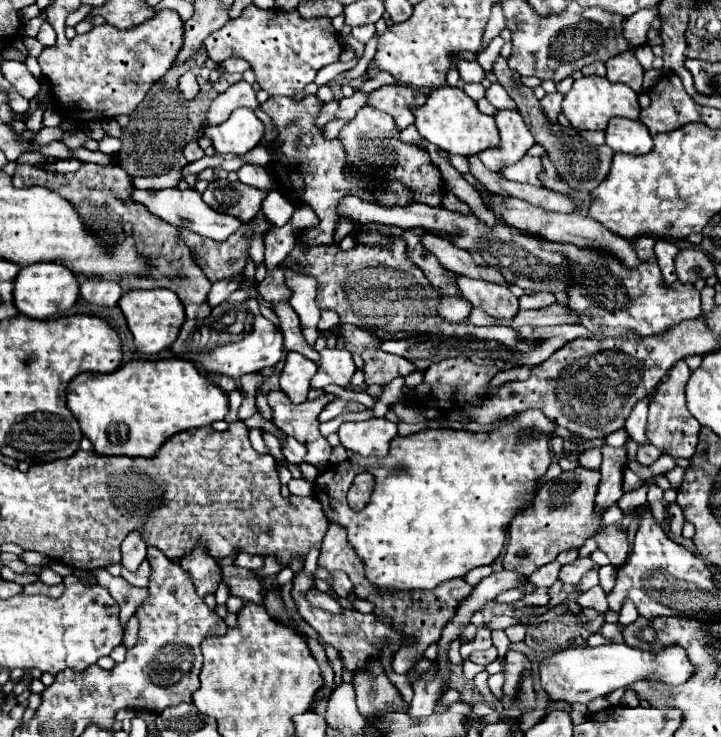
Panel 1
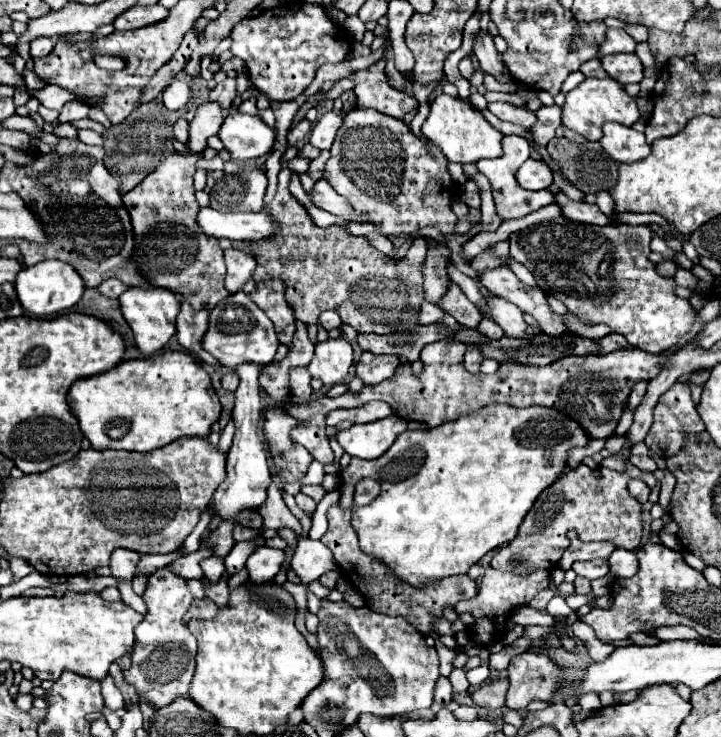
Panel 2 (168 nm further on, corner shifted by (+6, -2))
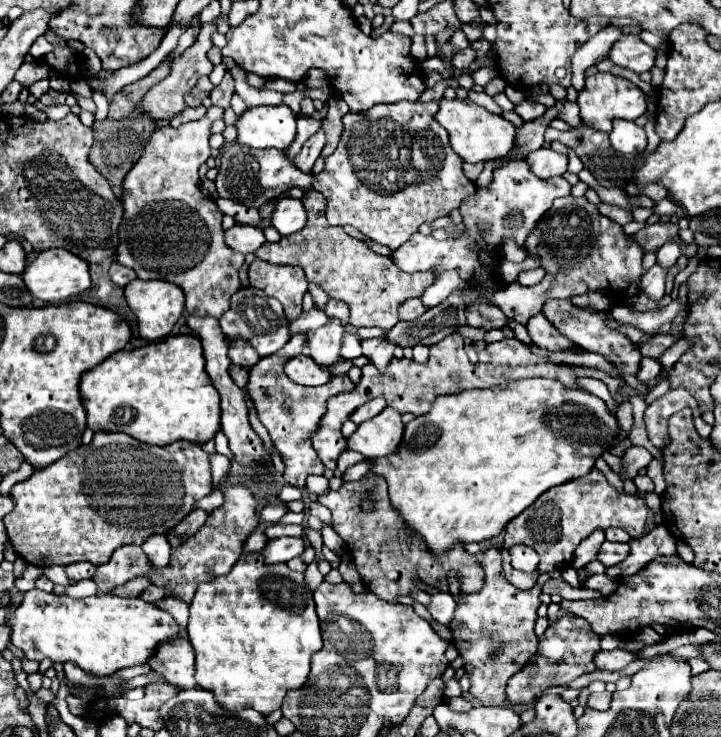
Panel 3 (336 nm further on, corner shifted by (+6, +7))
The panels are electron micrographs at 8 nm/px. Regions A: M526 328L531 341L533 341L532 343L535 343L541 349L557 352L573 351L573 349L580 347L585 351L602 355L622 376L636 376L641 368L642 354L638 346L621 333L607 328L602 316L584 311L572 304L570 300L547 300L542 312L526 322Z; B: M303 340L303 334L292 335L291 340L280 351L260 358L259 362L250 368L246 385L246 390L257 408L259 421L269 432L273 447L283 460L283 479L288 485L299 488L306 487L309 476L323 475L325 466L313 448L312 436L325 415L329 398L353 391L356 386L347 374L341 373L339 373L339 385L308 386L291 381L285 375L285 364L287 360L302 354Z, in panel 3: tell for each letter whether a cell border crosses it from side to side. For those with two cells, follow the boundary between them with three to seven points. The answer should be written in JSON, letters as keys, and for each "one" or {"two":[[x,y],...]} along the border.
{"A":{"two":[[541,312],[561,333],[578,346]]},"B":"one"}

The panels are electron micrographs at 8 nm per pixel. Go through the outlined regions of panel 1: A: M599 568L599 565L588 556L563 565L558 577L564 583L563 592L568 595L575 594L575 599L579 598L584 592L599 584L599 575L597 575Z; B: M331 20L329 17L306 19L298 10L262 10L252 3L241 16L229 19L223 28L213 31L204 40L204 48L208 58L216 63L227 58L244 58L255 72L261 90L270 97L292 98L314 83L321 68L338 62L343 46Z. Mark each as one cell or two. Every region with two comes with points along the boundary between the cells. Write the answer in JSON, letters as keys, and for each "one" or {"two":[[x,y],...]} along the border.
{"A":{"two":[[597,571],[589,570],[575,584],[564,585]]},"B":"one"}

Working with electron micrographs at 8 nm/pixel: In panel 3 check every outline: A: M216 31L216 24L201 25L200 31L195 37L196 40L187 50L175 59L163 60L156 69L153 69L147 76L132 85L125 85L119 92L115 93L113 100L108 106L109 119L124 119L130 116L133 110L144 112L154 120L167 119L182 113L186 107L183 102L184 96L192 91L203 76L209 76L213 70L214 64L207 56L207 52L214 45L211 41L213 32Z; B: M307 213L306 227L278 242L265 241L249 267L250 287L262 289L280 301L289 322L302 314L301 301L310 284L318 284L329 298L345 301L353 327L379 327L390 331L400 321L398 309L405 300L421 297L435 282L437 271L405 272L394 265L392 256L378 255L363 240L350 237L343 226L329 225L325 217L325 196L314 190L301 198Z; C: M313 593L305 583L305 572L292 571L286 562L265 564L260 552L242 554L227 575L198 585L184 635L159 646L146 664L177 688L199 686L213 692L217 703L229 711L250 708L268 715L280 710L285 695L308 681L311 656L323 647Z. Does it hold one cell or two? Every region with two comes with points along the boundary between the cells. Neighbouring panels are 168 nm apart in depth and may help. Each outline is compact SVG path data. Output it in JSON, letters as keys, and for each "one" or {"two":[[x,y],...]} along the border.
{"A":{"two":[[171,59],[171,66],[167,75],[148,90],[136,105],[136,109]]},"B":{"two":[[256,258],[276,264],[299,265],[303,269],[309,284]]},"C":{"two":[[184,634],[194,654],[195,672],[193,677],[196,685]]}}

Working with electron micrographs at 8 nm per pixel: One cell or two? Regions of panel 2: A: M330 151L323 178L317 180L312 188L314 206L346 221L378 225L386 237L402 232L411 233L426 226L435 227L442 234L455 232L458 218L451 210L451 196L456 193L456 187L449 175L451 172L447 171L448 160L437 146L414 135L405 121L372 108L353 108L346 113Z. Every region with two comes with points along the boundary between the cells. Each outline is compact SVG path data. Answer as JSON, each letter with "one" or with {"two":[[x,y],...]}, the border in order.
{"A":{"two":[[324,177],[356,211],[363,212],[367,216],[366,221]]}}

